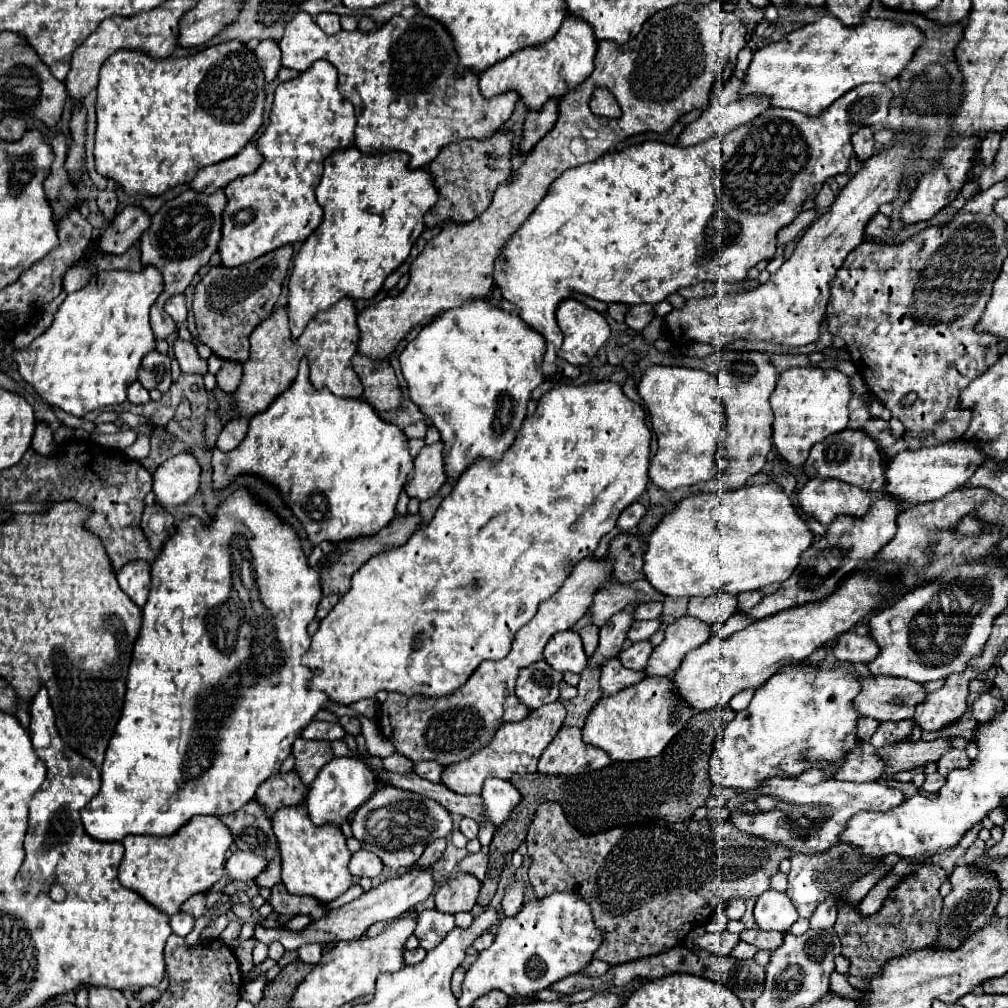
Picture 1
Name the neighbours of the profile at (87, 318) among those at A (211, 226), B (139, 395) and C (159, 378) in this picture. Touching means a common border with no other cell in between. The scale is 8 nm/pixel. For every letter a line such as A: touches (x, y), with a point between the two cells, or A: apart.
A: touches (157, 297)
B: touches (127, 389)
C: touches (142, 360)

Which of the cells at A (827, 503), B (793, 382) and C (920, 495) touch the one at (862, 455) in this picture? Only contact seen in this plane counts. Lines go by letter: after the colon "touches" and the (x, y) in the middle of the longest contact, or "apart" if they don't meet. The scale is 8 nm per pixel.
A: touches (845, 482)
B: touches (819, 443)
C: touches (883, 478)

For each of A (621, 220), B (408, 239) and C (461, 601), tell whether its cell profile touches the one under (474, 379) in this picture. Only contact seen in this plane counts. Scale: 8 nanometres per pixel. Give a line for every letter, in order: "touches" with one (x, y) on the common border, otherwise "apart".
A: touches (540, 335)
B: apart
C: touches (493, 461)

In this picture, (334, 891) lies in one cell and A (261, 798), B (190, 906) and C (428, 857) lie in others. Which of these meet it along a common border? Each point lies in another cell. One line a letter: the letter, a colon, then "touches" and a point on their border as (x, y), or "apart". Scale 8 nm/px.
A: touches (282, 808)
B: apart
C: apart

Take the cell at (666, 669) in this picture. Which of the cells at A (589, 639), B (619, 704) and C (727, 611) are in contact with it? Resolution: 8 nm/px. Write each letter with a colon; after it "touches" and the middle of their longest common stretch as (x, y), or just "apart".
A: apart
B: touches (658, 676)
C: touches (698, 619)

